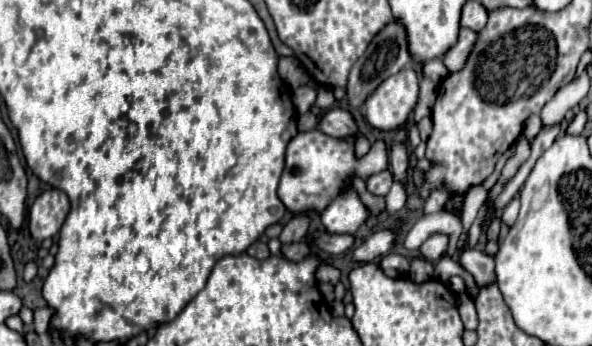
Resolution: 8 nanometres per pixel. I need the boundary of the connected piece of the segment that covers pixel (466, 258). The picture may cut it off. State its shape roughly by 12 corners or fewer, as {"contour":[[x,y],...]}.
{"contour":[[462,248],[458,260],[478,286],[496,280],[492,256]]}

